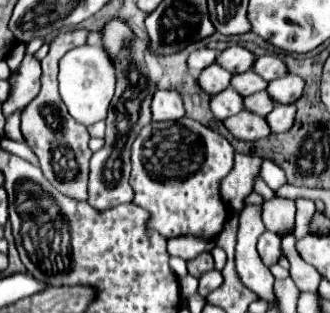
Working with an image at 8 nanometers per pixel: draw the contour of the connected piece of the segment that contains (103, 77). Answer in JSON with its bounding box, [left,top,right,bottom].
[58,45,116,127]

